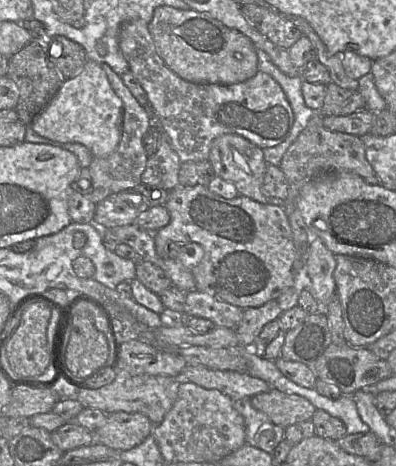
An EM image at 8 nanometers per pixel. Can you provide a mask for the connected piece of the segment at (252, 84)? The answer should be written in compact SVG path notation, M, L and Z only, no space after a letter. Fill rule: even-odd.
M141 19L125 21L120 25L118 44L129 64L129 70L147 94L152 122L156 121L159 134L163 129L168 135L182 163L208 160L212 142L223 134L240 135L261 149L277 146L289 136L294 122L293 110L282 87L269 74L258 71L246 81L235 84L193 83L184 80L170 70L159 56L148 24Z

